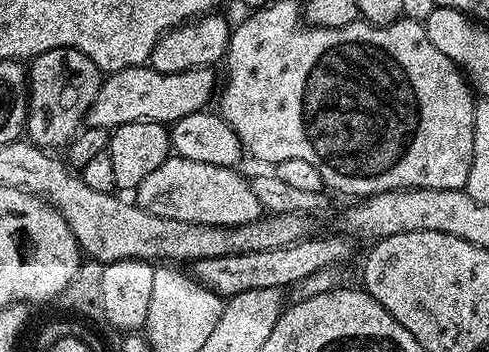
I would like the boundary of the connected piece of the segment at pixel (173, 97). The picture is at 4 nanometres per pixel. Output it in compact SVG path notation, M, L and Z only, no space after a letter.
M145 64L108 73L97 91L93 107L87 112L86 124L92 129L108 131L134 121L159 121L170 126L177 119L185 119L185 115L204 112L210 101L212 104L217 93L215 72L214 68L200 67L180 73L162 73Z

